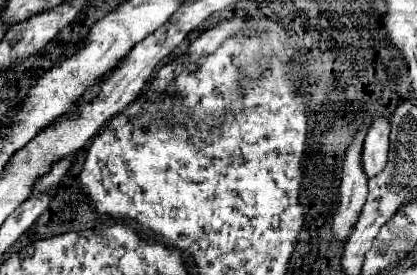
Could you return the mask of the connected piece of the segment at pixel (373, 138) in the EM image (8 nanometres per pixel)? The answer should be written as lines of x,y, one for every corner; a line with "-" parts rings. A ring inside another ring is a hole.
379,118
369,128
365,142
363,142
361,166
367,178
377,176
385,168
387,154
389,154
389,120

